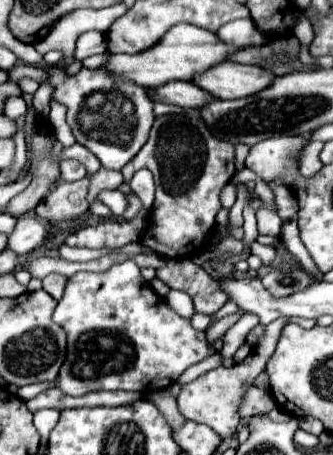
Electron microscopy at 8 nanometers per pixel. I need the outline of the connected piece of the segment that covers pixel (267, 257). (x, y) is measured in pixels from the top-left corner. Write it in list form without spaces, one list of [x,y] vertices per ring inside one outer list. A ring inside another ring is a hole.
[[[253,243],[251,245],[251,253],[255,253],[255,255],[259,255],[261,257],[261,261],[263,261],[263,265],[273,265],[273,261],[275,261],[275,257],[277,257],[277,251],[273,249],[273,247],[267,247],[267,245],[259,245],[259,243]]]

